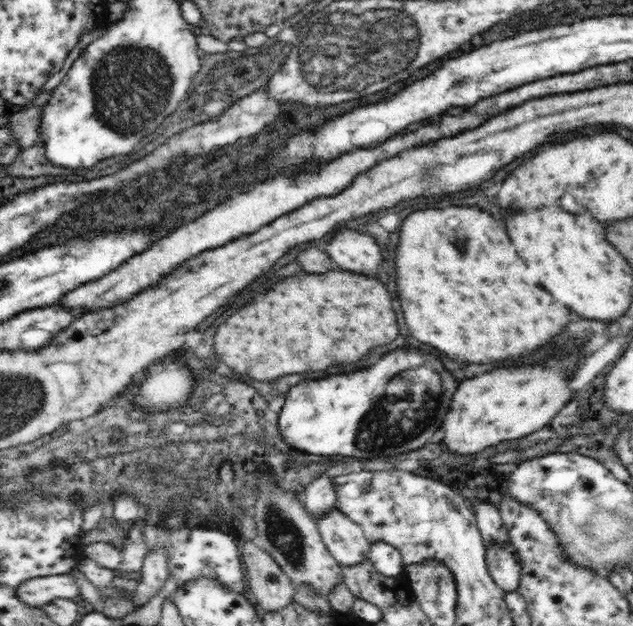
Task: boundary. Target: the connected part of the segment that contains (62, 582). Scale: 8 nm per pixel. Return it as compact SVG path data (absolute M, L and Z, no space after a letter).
M70 572L59 575L40 575L16 586L18 599L31 607L43 607L58 598L77 600L80 588Z

